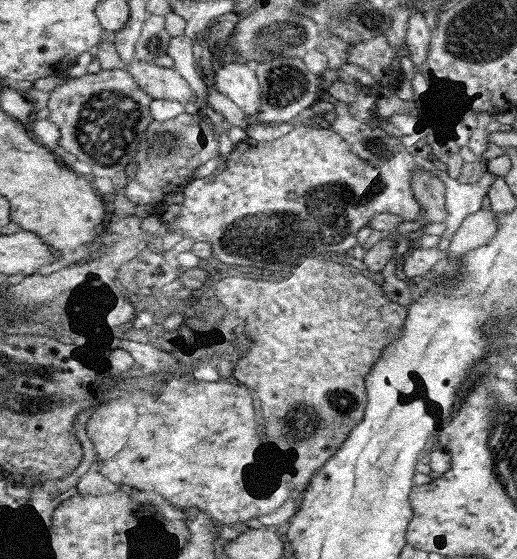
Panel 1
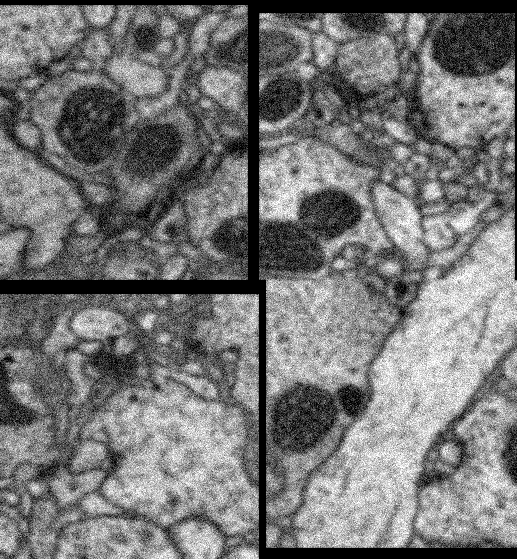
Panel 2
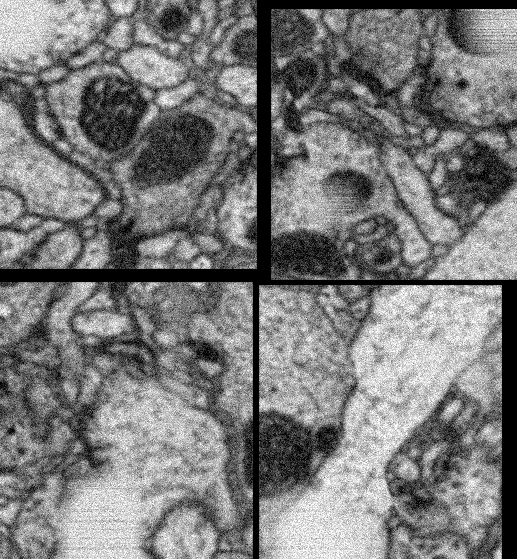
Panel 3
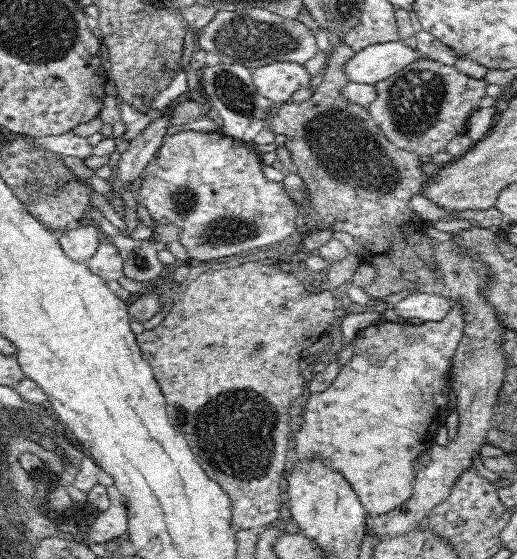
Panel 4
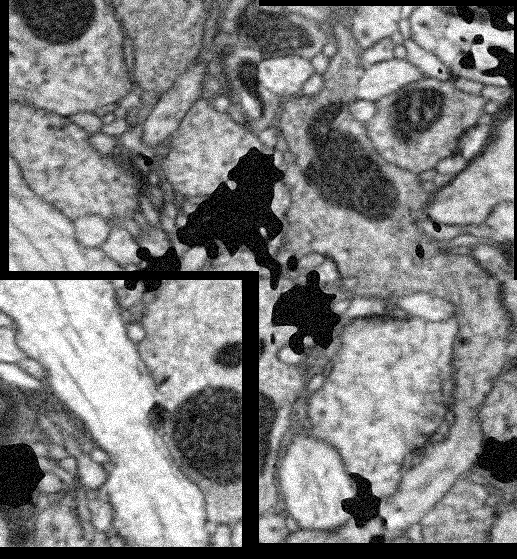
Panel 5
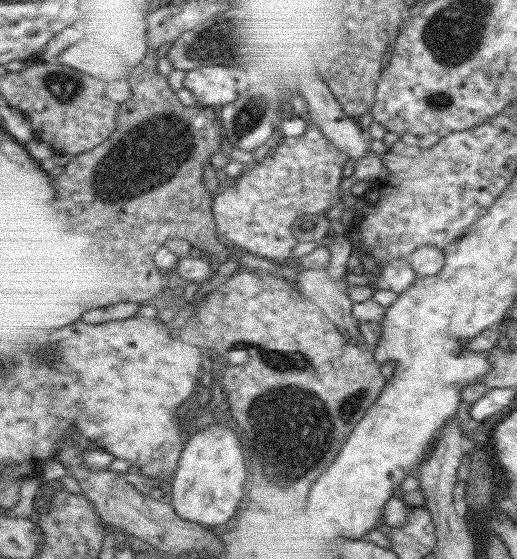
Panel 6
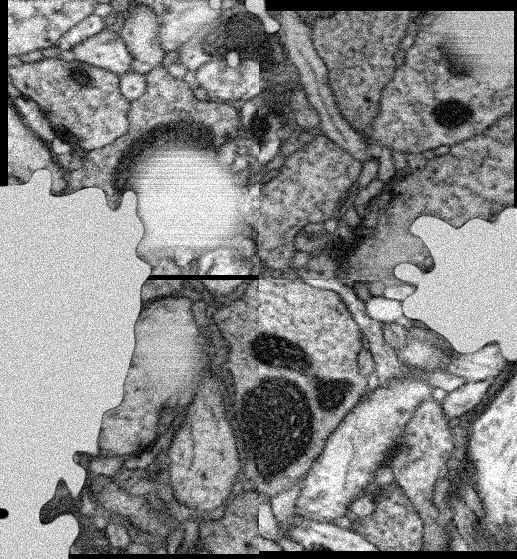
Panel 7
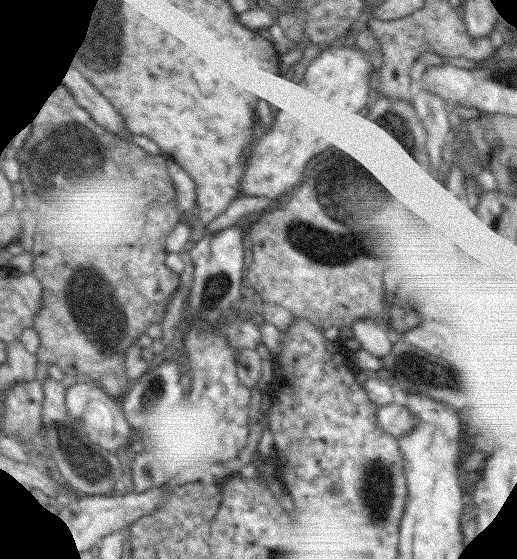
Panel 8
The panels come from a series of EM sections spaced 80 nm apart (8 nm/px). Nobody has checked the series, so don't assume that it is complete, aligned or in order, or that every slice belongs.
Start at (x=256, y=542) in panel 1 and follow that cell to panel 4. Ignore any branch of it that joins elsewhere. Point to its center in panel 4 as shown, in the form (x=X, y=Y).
(x=297, y=549)

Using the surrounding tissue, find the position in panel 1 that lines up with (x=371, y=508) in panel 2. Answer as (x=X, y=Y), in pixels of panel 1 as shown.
(x=365, y=514)

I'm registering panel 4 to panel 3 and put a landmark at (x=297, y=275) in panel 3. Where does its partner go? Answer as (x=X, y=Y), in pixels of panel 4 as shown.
(x=236, y=251)

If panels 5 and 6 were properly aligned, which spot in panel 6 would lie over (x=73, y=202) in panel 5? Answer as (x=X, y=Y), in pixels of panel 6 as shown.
(x=442, y=224)

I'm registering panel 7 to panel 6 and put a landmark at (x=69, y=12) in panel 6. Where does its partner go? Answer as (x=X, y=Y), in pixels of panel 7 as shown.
(x=91, y=7)

